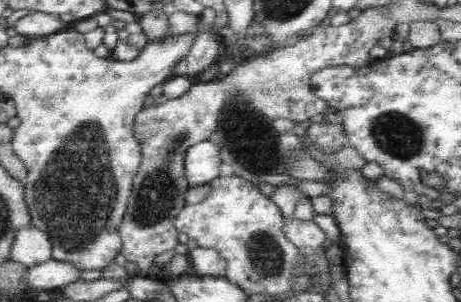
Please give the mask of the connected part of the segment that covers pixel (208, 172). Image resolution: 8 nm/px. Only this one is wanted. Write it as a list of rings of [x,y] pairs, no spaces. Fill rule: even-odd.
[[[210,140],[191,145],[186,151],[184,175],[189,188],[208,184],[220,177],[220,147]]]

